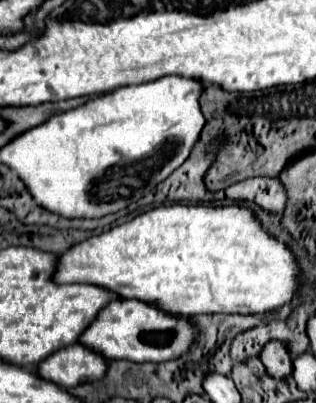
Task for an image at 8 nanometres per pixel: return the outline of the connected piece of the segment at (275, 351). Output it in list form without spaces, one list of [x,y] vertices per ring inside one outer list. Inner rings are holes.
[[[268,341],[260,353],[260,359],[266,371],[276,379],[284,379],[292,373],[292,359],[284,341]]]

